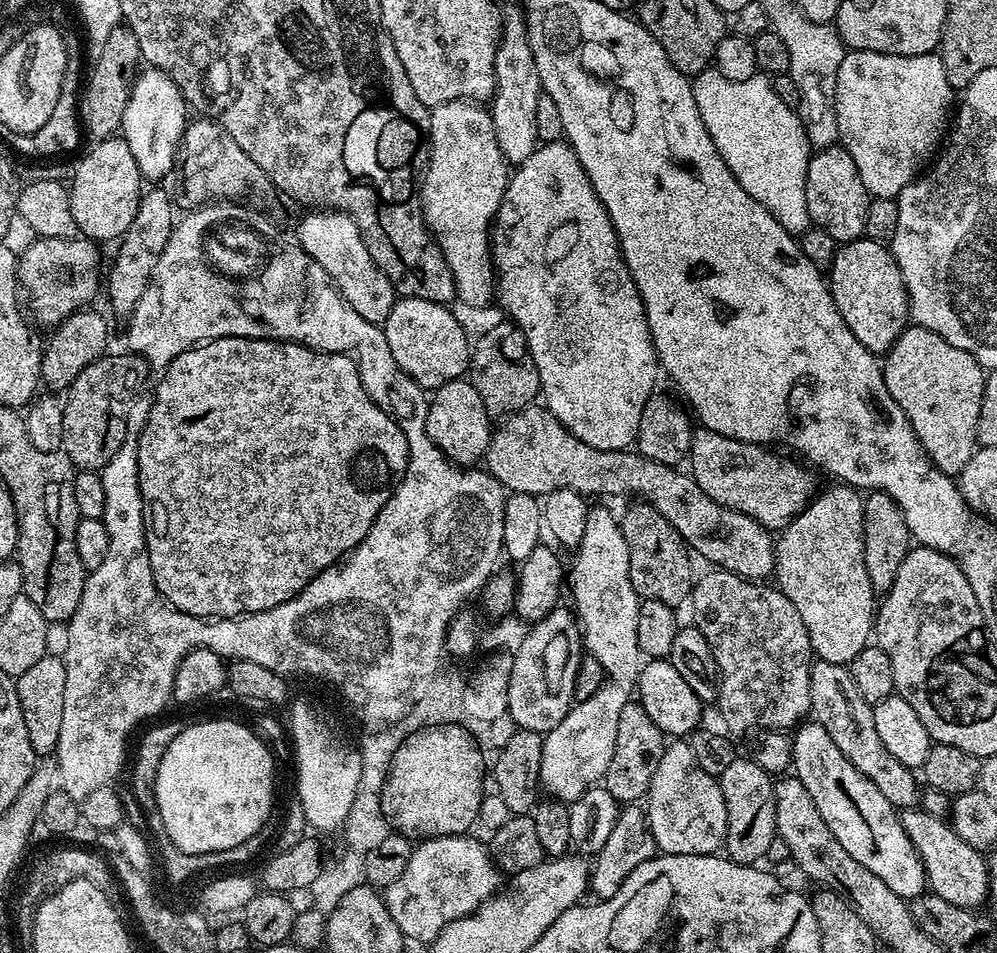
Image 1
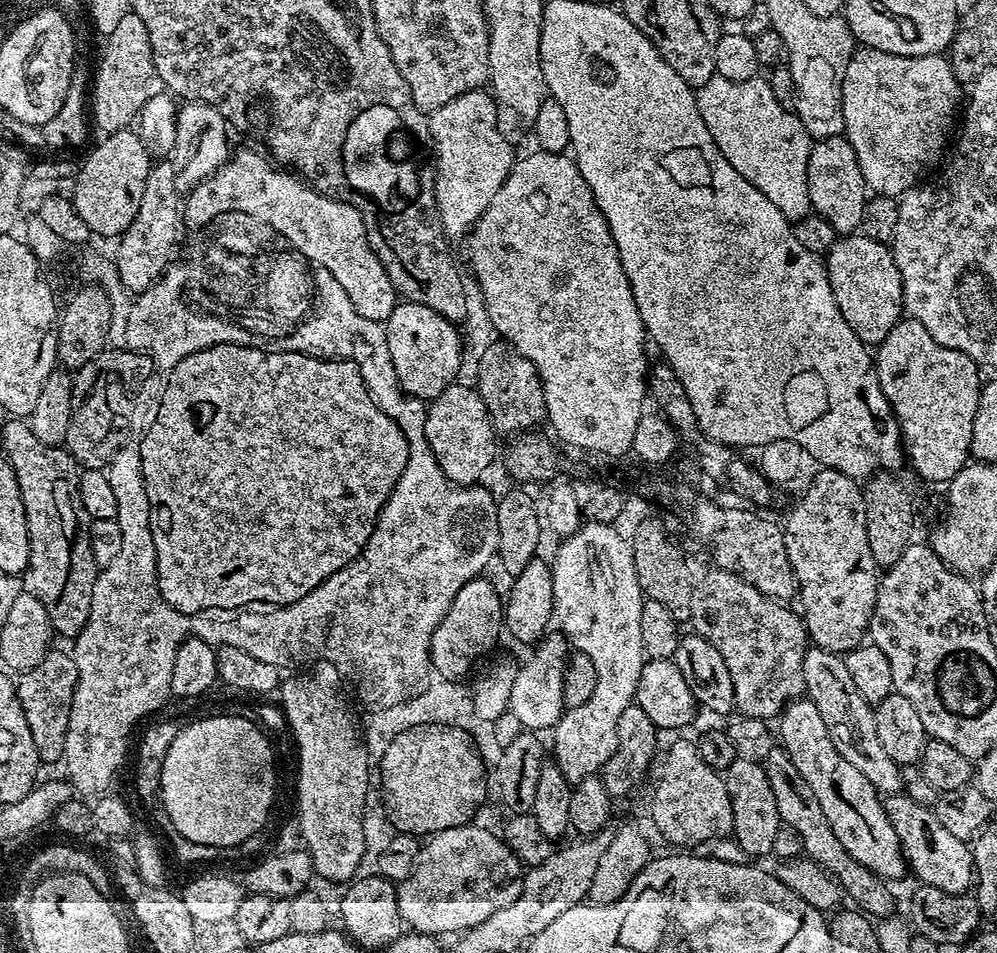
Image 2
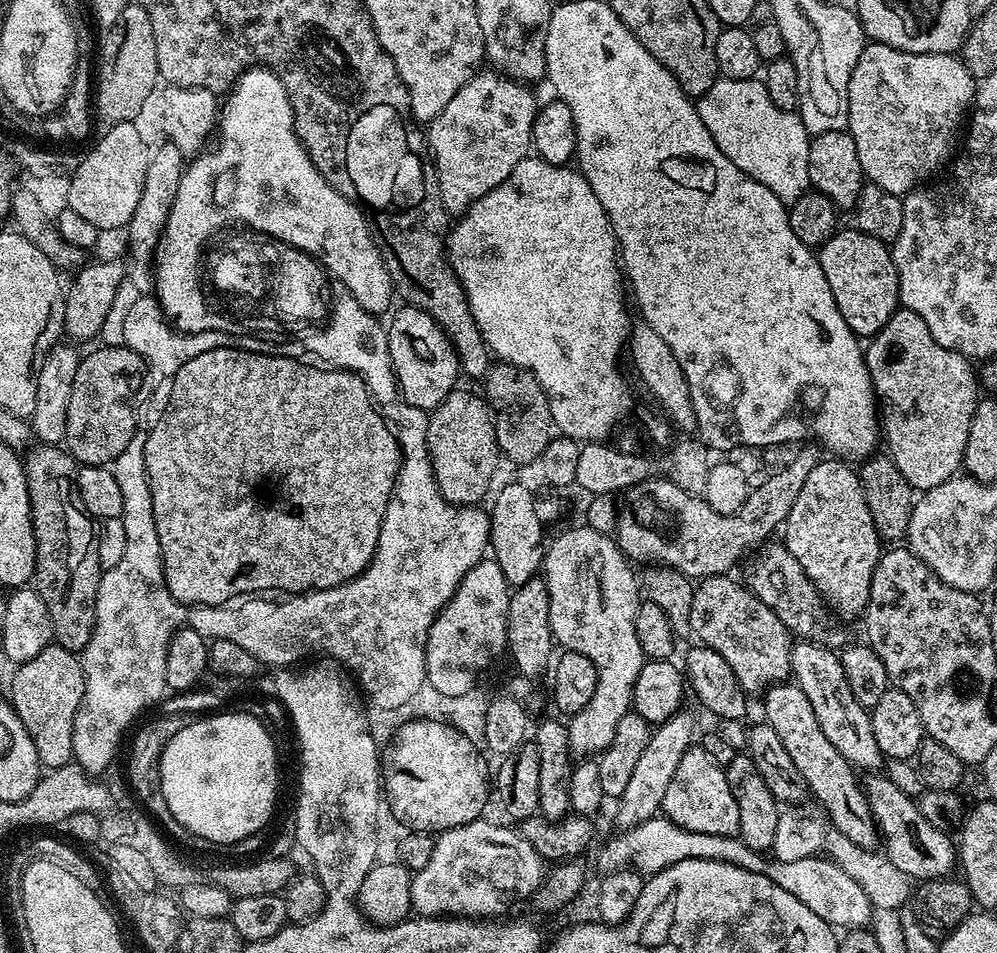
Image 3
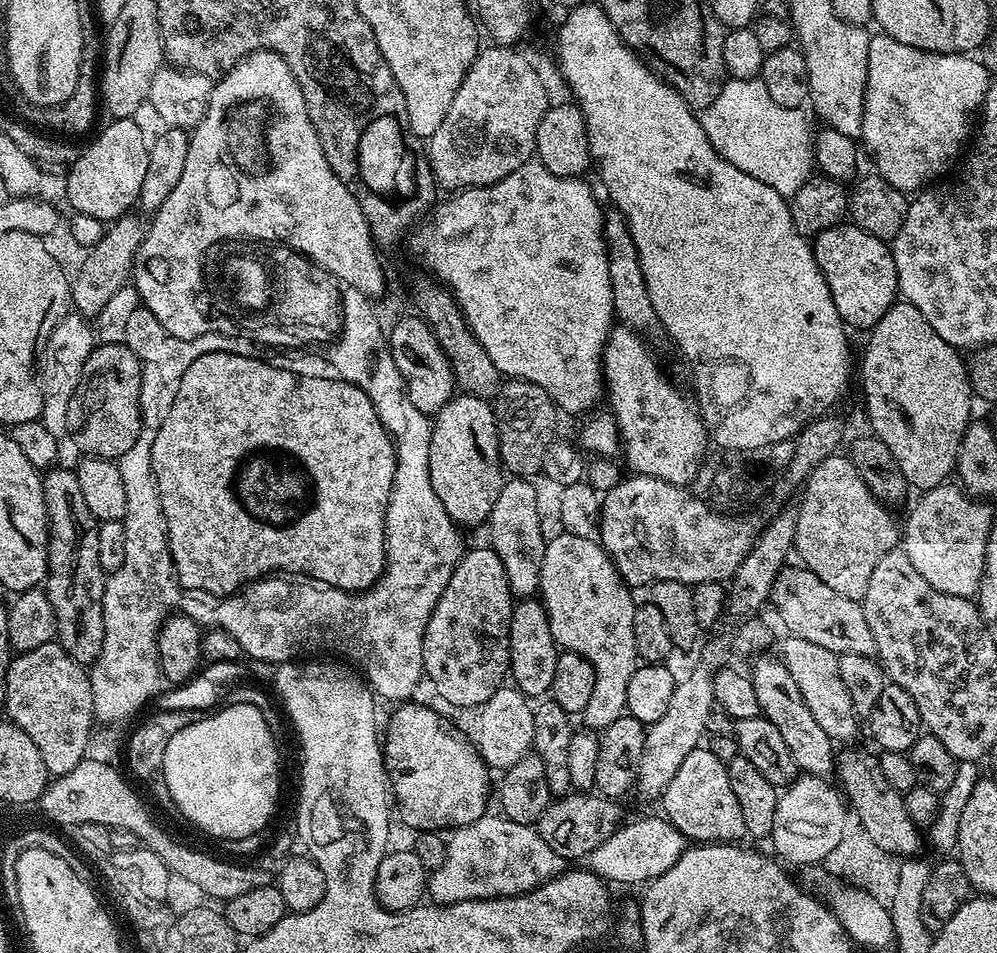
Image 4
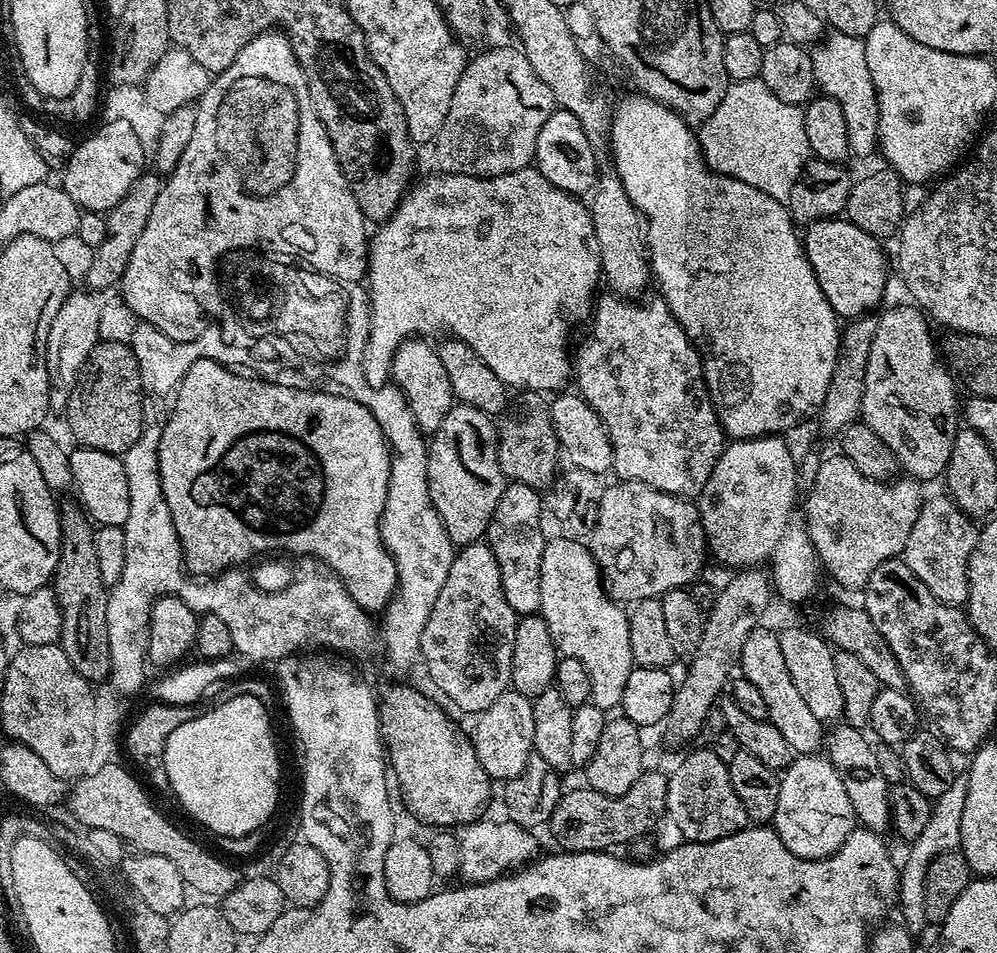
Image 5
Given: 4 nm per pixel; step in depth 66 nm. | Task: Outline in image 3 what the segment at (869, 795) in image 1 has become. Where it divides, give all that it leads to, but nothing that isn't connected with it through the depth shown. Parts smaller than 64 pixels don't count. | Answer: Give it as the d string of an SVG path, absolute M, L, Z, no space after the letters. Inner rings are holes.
M794 682L773 683L763 693L762 699L764 699L763 719L770 726L774 726L778 738L782 738L782 746L786 746L790 758L794 758L794 766L798 766L802 778L806 778L809 793L813 797L817 796L821 806L825 808L823 811L831 827L858 846L875 849L878 844L876 820L868 809L861 781L848 760L842 758L838 750L834 750L830 738L822 734L818 718L814 718L814 709L810 707L806 694L802 694L802 690Z

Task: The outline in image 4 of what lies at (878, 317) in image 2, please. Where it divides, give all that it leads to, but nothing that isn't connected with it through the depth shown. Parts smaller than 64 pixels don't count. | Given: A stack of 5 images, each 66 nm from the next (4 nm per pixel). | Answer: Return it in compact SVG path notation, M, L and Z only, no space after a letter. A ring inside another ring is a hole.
M839 222L814 237L812 252L830 286L830 298L849 329L870 330L898 300L898 274L891 247L851 222Z

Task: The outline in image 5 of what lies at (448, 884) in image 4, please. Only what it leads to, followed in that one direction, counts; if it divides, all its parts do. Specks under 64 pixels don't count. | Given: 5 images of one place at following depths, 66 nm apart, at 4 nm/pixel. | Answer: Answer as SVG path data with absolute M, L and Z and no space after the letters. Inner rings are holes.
M481 818L475 824L465 824L459 829L460 862L458 876L464 884L482 884L509 875L537 859L536 840L529 829L513 824L507 818L488 820Z

